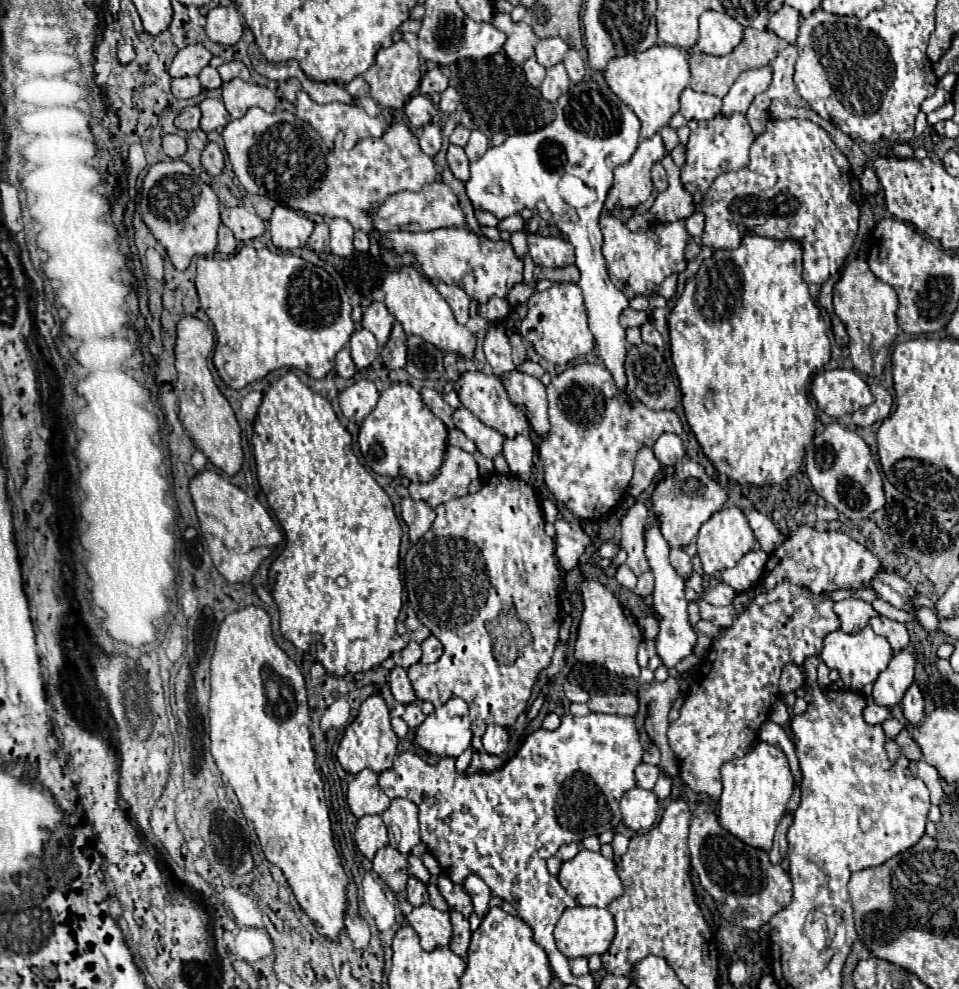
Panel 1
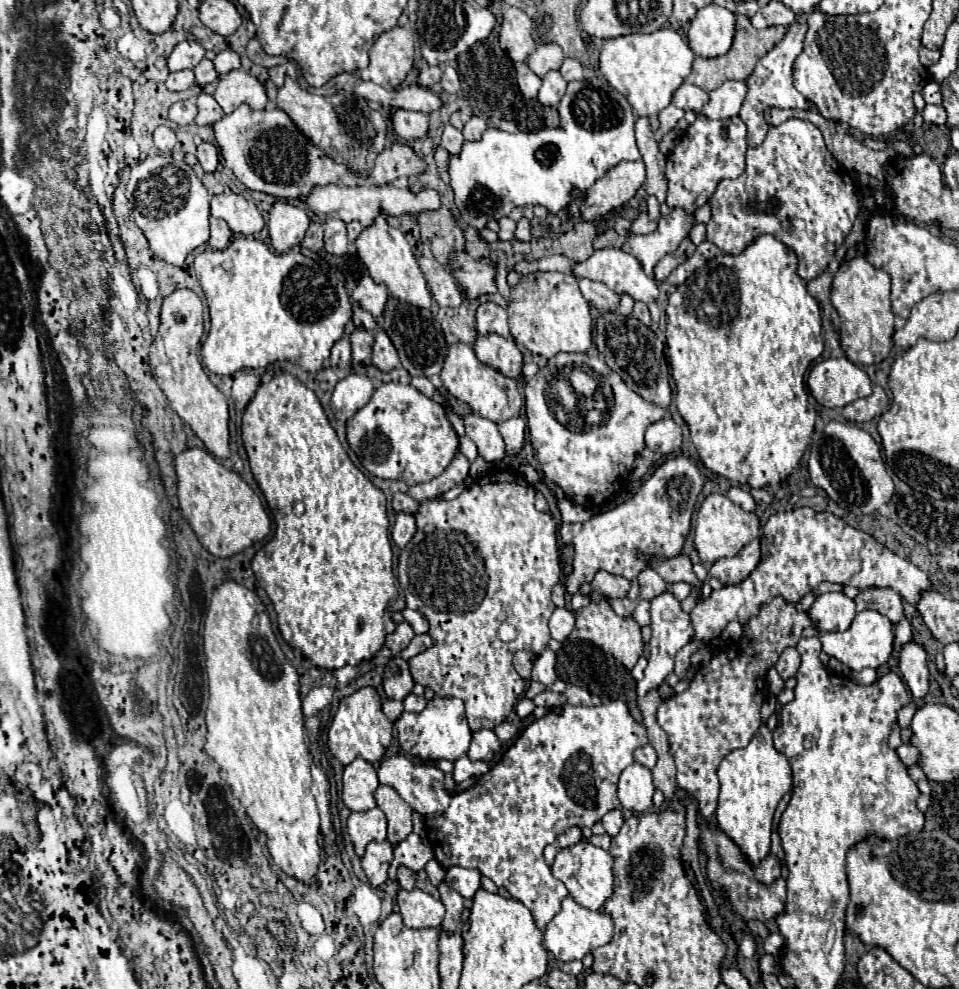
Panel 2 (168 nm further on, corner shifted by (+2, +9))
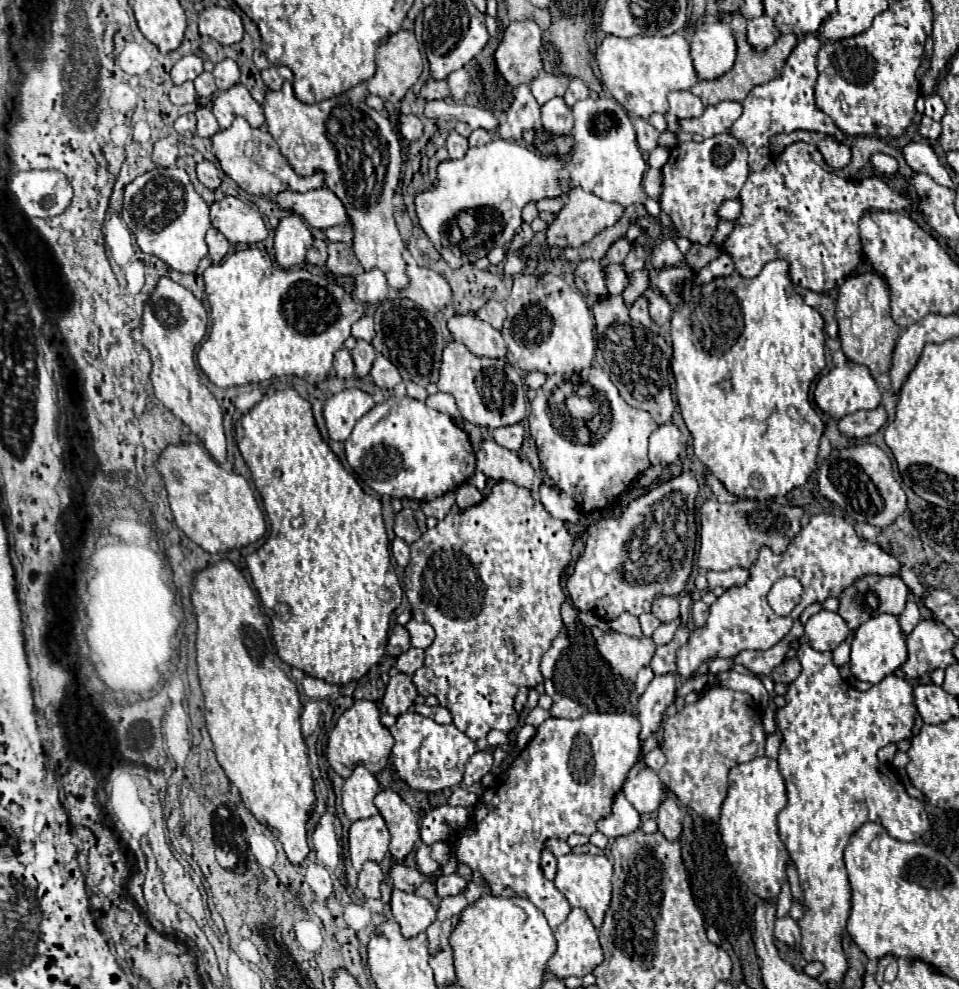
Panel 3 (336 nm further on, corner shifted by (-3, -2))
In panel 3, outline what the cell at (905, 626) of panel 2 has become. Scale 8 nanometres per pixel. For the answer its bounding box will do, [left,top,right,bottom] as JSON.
[898,601,920,635]

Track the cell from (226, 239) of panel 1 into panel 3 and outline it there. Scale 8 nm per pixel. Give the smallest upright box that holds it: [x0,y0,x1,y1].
[206,227,232,263]

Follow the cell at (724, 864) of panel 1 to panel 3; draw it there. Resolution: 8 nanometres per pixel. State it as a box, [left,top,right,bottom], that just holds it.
[774,915,800,947]

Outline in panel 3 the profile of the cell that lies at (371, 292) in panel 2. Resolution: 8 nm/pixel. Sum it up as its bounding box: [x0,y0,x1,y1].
[354,271,388,303]

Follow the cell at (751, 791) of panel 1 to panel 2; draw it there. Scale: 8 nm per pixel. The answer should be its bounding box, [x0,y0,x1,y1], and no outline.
[719,724,791,866]

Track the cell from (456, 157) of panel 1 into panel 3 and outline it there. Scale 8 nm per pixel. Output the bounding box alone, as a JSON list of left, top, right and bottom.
[446,131,468,159]

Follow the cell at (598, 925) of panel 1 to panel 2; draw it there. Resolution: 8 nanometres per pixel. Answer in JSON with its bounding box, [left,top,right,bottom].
[543,896,613,962]

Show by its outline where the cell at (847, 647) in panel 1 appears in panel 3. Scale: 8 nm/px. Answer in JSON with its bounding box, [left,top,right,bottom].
[850,615,906,683]

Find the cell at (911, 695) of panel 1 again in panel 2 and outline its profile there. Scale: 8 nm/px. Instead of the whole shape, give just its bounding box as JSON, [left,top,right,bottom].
[899,642,929,698]

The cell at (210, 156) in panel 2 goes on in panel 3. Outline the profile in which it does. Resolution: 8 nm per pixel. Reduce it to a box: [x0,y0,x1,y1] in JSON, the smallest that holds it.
[196,161,220,189]

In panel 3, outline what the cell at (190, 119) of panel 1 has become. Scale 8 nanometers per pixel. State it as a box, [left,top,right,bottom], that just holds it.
[174,113,196,137]

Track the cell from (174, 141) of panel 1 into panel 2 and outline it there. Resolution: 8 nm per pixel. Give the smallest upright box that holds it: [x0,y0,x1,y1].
[153,126,177,154]

